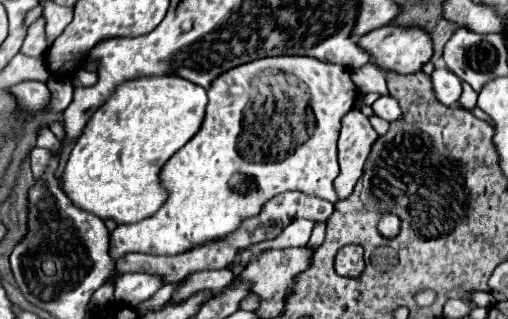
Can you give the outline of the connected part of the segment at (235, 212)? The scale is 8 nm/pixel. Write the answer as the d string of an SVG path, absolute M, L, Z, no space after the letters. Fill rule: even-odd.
M308 56L260 58L222 72L210 86L200 130L160 172L160 184L168 192L168 200L154 216L136 224L116 226L116 230L110 232L112 260L120 260L128 252L174 256L206 242L222 240L236 232L244 220L260 214L270 198L288 190L298 190L328 202L338 200L332 182L338 176L340 120L358 96L350 72L344 66ZM264 68L280 68L280 72L296 76L296 80L308 88L308 96L298 102L300 110L286 114L286 110L276 108L276 118L270 116L270 124L252 124L258 122L258 116L256 120L252 116L246 118L250 104L248 90ZM234 172L258 180L258 190L256 186L252 188L254 192L230 190L228 180Z

